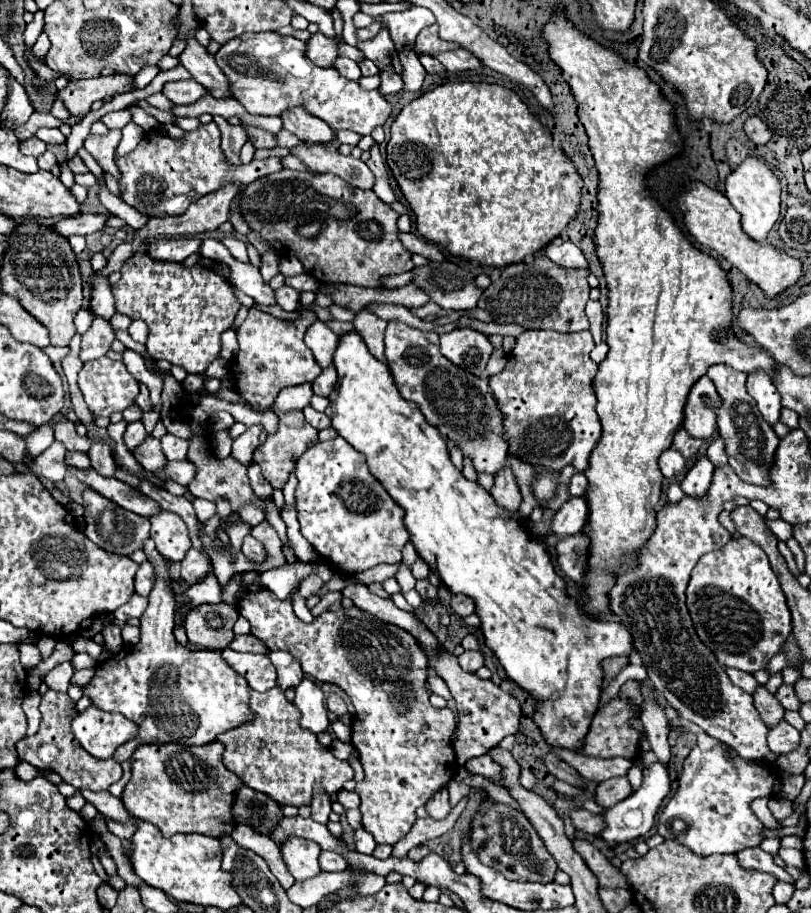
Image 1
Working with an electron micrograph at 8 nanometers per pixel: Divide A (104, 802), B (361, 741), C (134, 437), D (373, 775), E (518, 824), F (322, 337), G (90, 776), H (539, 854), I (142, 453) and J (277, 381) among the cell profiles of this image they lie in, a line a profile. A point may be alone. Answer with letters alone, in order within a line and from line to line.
A
B D
C
E H
F
G
I
J

